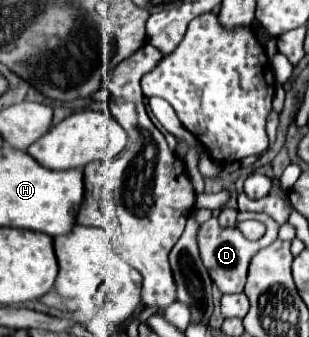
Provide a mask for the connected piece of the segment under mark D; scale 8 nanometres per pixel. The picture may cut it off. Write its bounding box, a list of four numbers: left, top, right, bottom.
[198,213,280,293]

